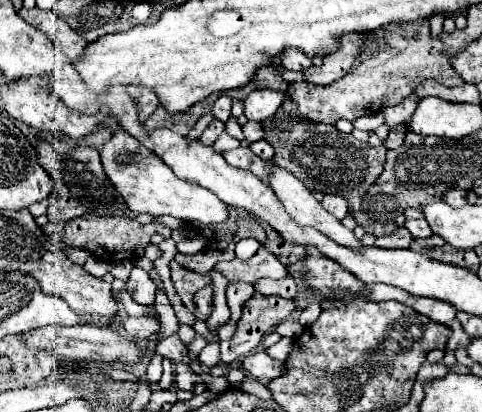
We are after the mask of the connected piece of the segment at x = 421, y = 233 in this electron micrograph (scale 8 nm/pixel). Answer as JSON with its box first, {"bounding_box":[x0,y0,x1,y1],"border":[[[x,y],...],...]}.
{"bounding_box":[405,220,433,238],"border":[[[407,220],[405,228],[411,232],[413,238],[429,238],[433,234],[427,220]]]}

